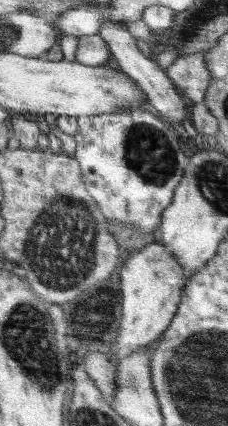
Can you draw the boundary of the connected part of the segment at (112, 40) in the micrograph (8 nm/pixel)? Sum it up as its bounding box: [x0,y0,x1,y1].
[98,21,189,124]

